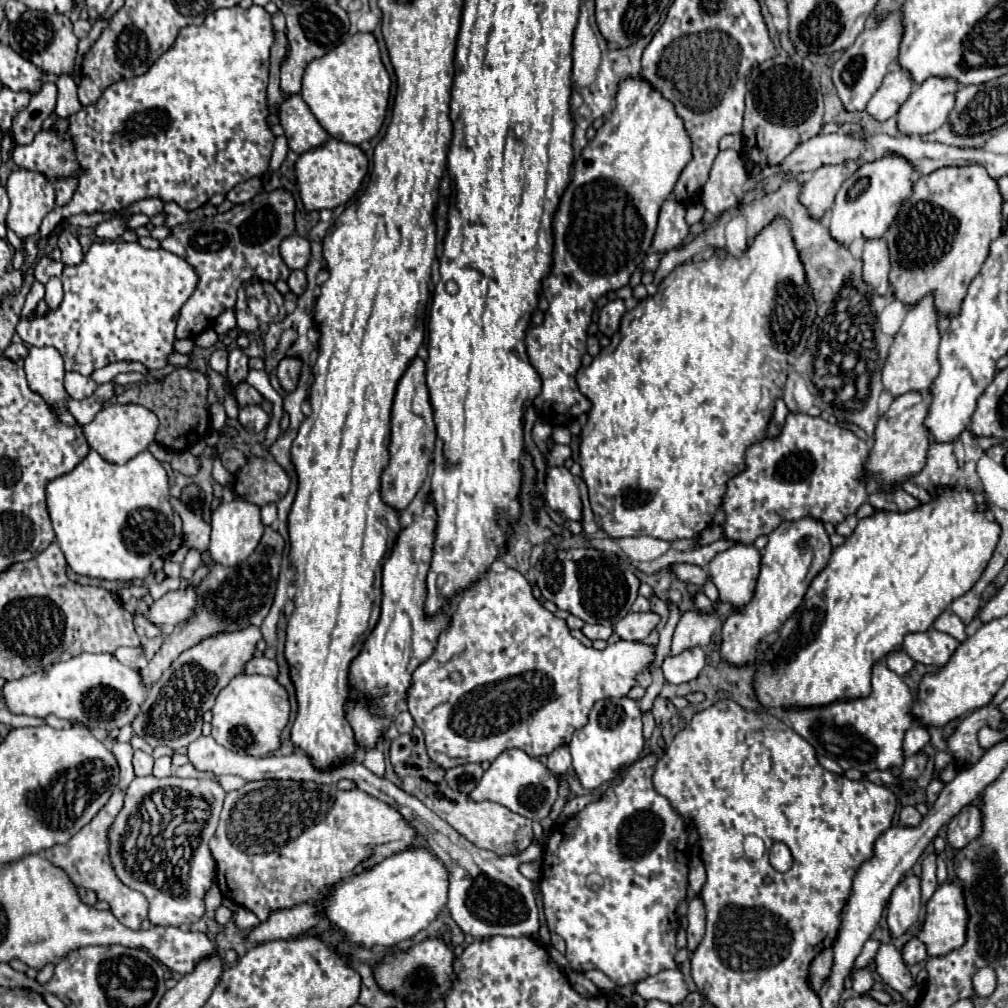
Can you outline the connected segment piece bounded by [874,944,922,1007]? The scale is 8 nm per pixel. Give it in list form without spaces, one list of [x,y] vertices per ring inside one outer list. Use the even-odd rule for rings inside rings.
[[[880,944],[876,952],[876,972],[886,982],[892,990],[902,994],[911,1007],[916,1005],[916,1001],[922,996],[922,987],[914,984],[908,968],[902,962],[900,952],[894,948],[894,944]]]

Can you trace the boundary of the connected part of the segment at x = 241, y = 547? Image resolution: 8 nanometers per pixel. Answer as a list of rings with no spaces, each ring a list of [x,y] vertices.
[[[234,498],[230,502],[222,502],[212,512],[210,526],[212,526],[210,556],[214,562],[218,562],[222,566],[236,566],[238,562],[248,558],[248,554],[252,554],[252,550],[256,550],[256,546],[262,538],[262,532],[264,532],[264,524],[260,520],[260,506],[254,502],[248,502],[244,498]]]

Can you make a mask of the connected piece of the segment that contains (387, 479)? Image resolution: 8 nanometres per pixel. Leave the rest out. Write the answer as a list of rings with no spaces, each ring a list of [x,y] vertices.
[[[414,358],[396,388],[396,398],[392,406],[392,434],[388,446],[390,462],[380,476],[382,500],[396,512],[404,512],[408,508],[408,504],[428,478],[428,466],[434,454],[434,440],[436,440],[436,426],[426,388],[426,366],[422,358]]]

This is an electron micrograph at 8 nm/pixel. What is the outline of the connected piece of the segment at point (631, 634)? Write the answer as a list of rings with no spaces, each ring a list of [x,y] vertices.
[[[652,610],[648,612],[628,612],[618,624],[616,624],[616,634],[622,640],[644,640],[660,622],[660,616]]]

